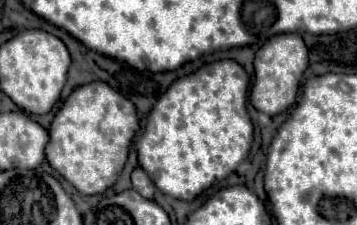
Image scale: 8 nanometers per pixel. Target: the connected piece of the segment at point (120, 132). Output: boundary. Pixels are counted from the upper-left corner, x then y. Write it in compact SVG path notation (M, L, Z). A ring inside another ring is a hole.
M101 81L81 85L67 97L63 107L51 121L47 161L77 191L85 195L103 193L117 181L121 167L127 161L129 145L137 129L139 129L137 111L129 99L125 99L121 93L117 93L107 83Z

